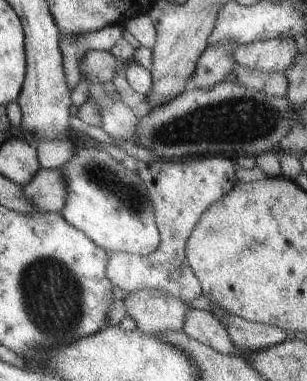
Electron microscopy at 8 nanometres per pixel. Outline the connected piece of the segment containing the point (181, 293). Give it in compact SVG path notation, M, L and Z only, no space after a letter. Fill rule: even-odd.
M111 146L103 149L109 152L111 158L121 162L127 172L135 172L139 176L153 204L153 216L160 234L160 245L155 252L147 256L136 257L134 254L127 253L109 255L105 264L107 280L127 293L157 290L161 294L169 294L183 302L197 298L202 294L201 285L187 264L184 244L205 208L227 194L235 186L235 182L239 181L235 176L236 166L229 158L219 154L209 154L193 160L160 160L145 164L121 149L117 150Z

